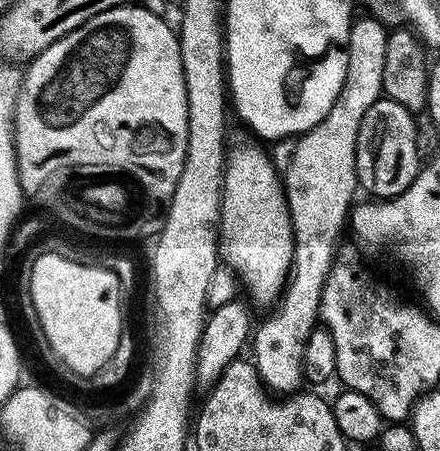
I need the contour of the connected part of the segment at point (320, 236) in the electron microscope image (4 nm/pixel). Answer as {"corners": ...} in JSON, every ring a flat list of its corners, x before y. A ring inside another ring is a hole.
{"corners":[[357,17,353,21,347,48,346,80,342,84,342,92,338,92,338,100,334,100,330,112,326,112,323,120,295,139,289,162,282,167,284,199,288,201,288,215,292,221,292,268,283,294,271,307,272,315,261,326,259,323,255,327,250,339,250,358,260,373,261,382,269,391,280,396,291,396,297,393,301,389,300,382,305,381,306,340,310,332,317,329,322,288,326,284,329,272,332,271,332,263,338,257,336,245,340,242,340,229,343,226,345,229,349,221,350,211,354,206,352,197,358,194,356,180,358,128,362,124,362,116,370,112,370,104,374,104,382,97,382,64,386,64,386,44,389,33,389,27,384,27,376,18]]}

